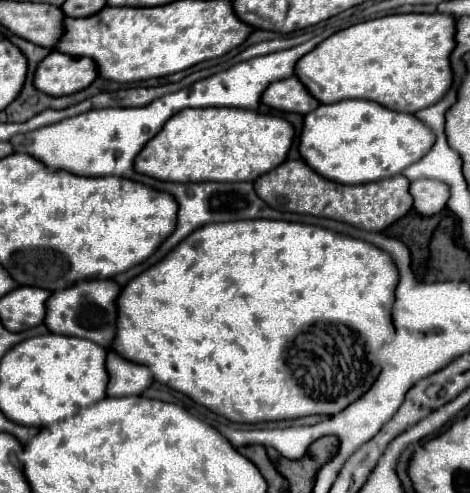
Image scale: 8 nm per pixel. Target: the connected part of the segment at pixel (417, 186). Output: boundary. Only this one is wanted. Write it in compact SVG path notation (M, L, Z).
M415 180L409 186L409 194L413 196L413 208L419 214L439 212L449 200L449 188L437 180Z

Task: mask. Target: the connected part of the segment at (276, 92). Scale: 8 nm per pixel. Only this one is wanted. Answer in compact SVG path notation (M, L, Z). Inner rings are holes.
M295 76L269 84L265 94L261 94L261 102L275 110L297 114L309 114L309 110L319 106L319 102L311 98L311 94Z

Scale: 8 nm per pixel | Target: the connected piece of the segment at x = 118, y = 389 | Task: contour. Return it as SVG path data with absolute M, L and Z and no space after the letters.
M109 350L107 354L107 372L109 372L107 396L141 394L153 382L151 370L147 366L129 362L119 354L113 354L113 350Z

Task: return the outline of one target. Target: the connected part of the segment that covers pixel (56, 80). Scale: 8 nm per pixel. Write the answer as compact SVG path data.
M51 52L35 72L35 86L49 96L79 92L93 80L97 80L97 66L89 58L69 58L61 52Z

